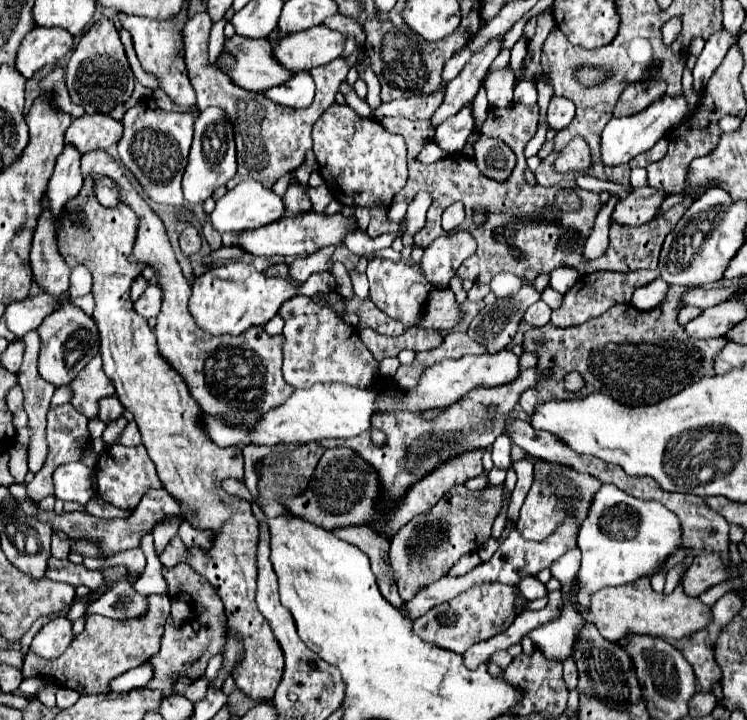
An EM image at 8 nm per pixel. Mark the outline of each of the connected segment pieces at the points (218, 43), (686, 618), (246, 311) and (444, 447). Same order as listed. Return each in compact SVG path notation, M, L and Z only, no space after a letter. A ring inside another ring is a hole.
M225 19L217 21L211 29L211 39L209 39L209 63L213 65L213 59L217 57L217 53L223 49L223 43L225 43L225 35L223 35L223 27L225 27Z
M649 577L637 579L637 583L631 583L631 585L605 587L593 593L591 609L589 613L583 613L583 617L589 623L593 623L607 641L613 641L613 643L617 643L619 639L625 639L629 631L651 635L651 637L663 637L669 643L675 643L683 637L689 637L705 629L713 621L711 607L703 605L701 599L689 597L683 591L683 583L679 583L673 593L665 595L665 593L655 593L651 589Z
M231 261L221 267L209 269L193 283L193 295L189 299L189 313L197 325L211 335L241 335L251 325L265 325L279 307L293 295L326 293L335 287L335 277L329 271L314 273L301 287L293 287L285 279L269 279L253 265Z
M525 369L517 381L501 385L501 387L491 387L491 389L477 389L465 395L465 399L457 401L455 405L443 409L435 419L427 421L423 419L423 411L405 411L405 409L395 409L395 411L383 411L371 417L371 429L353 437L353 439L323 439L319 441L321 447L349 447L355 451L365 463L369 463L377 477L379 477L379 503L377 511L381 515L387 515L395 511L395 507L401 503L405 493L409 491L411 485L421 481L425 475L429 475L433 469L443 465L455 455L467 453L467 451L481 451L489 449L501 433L507 431L511 423L511 411L519 403L519 397L523 391L539 383L543 373L539 369ZM379 429L381 433L387 435L387 441L383 447L377 447L371 441L371 431Z

